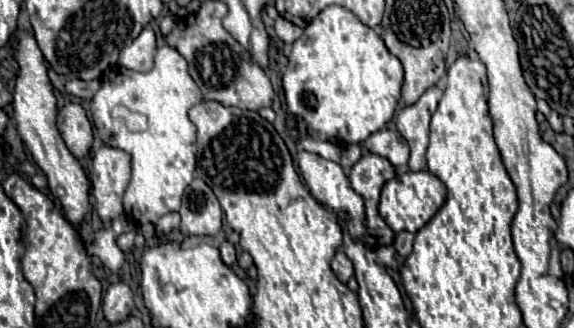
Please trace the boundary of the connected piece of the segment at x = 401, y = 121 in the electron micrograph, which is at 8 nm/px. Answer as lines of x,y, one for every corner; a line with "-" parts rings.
436,85
426,89
414,105
404,107
396,117
396,127
410,145
408,167
412,171
424,171
426,169
428,125
430,125
430,117
434,113
442,93
444,91
440,87
436,87

